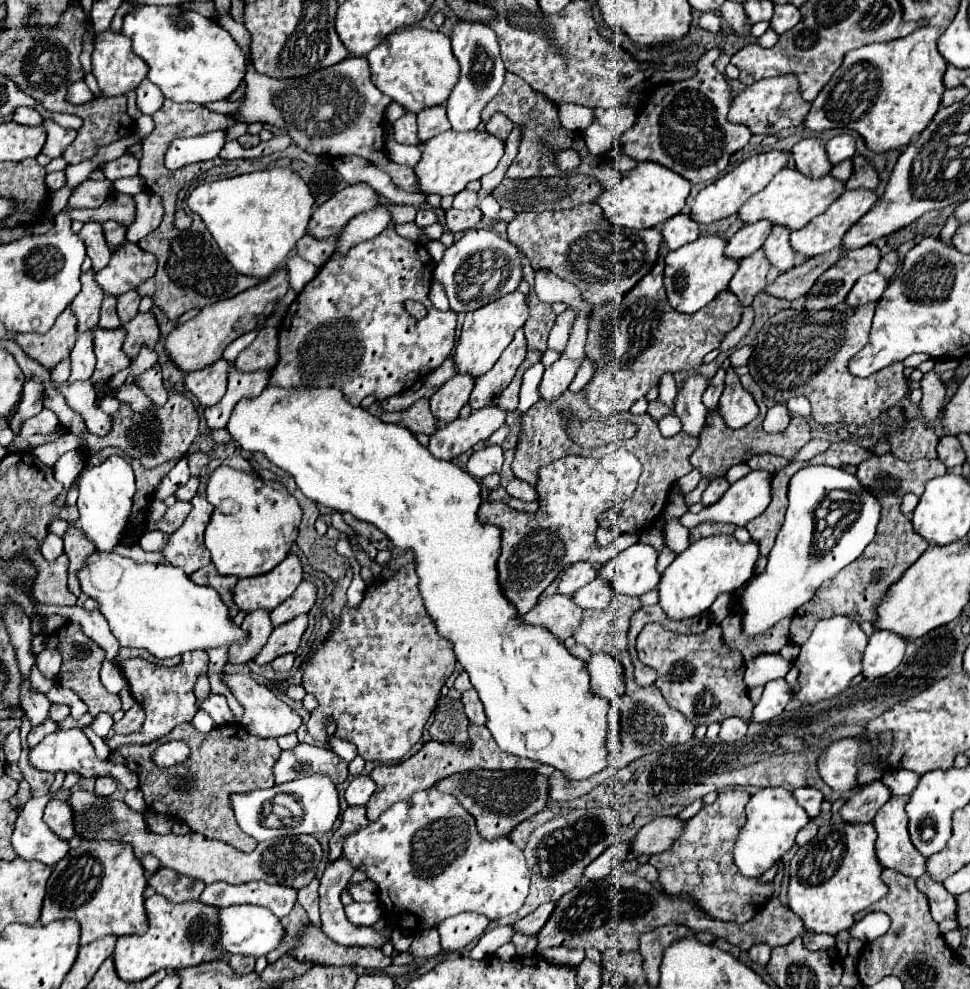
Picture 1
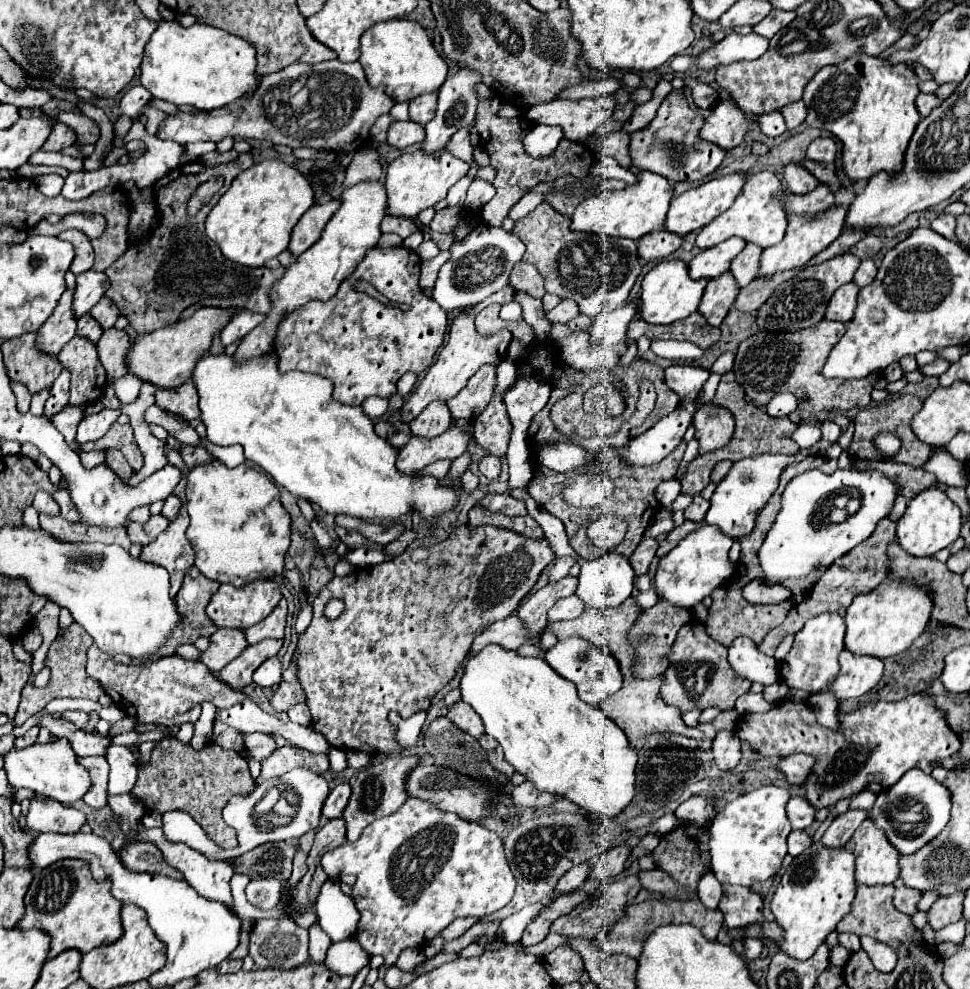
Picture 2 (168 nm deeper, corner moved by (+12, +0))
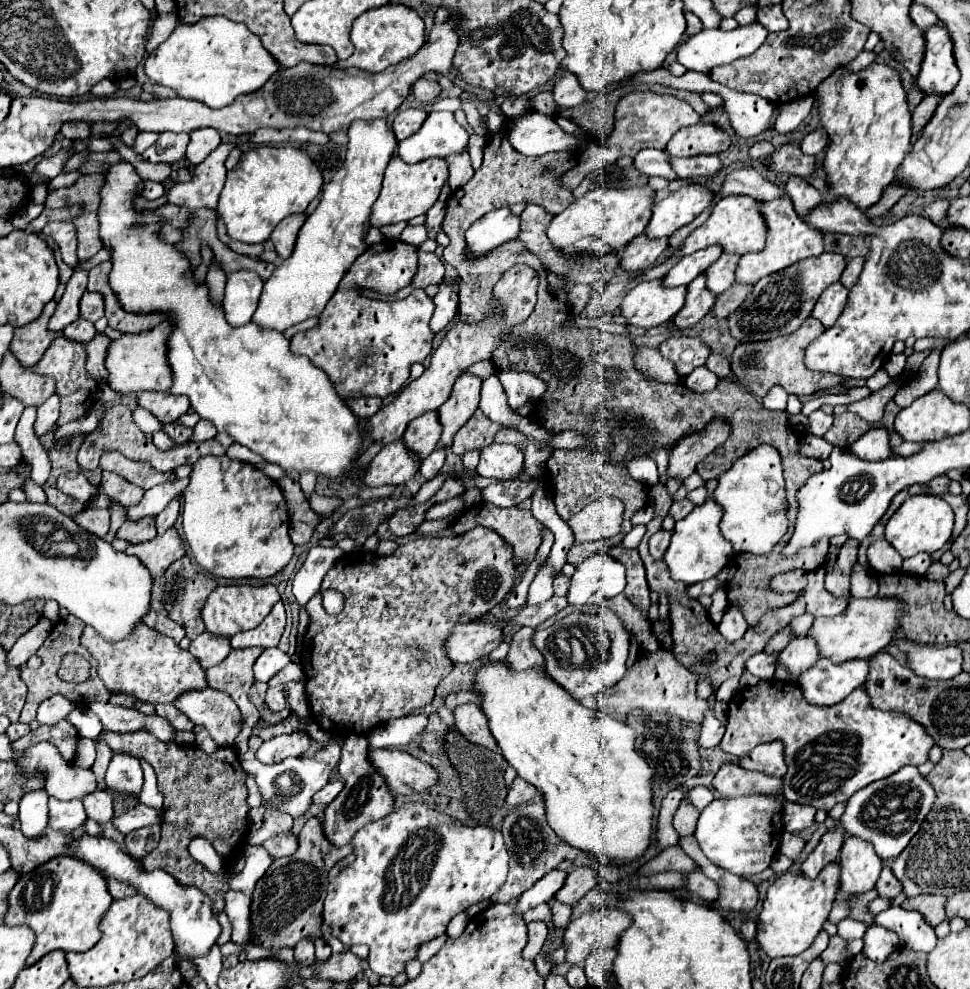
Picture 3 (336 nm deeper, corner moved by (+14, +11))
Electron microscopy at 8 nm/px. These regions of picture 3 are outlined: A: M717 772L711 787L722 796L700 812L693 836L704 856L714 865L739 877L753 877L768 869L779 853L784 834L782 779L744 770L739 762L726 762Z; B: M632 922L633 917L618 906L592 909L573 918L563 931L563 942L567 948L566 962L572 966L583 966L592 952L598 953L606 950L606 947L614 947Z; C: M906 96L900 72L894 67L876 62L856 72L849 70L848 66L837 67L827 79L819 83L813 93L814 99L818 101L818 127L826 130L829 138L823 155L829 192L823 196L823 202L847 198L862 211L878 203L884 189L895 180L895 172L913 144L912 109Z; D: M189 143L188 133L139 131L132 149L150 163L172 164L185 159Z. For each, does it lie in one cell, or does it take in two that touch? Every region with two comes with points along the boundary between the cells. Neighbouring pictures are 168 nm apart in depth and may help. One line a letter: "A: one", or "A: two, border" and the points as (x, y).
A: two, border (781, 793), (751, 793), (739, 796), (722, 796)
B: one
C: one
D: two, border (160, 134), (151, 144), (142, 155)

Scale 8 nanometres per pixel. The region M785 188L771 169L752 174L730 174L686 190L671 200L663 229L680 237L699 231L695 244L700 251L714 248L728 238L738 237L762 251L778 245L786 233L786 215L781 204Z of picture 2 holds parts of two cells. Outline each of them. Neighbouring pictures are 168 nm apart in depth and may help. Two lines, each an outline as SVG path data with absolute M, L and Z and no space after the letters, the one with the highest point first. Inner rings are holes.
M772 169L748 174L744 186L734 199L732 206L699 230L695 241L696 246L700 251L708 250L731 237L742 238L742 241L746 241L747 245L756 245L762 251L778 245L784 239L787 227L787 212L783 210L781 204L784 192L783 182Z
M730 174L724 175L722 178L713 178L708 182L699 183L698 186L686 190L677 198L673 198L663 223L664 231L683 237L691 232L701 230L732 206L734 199L742 190L746 178L747 174Z

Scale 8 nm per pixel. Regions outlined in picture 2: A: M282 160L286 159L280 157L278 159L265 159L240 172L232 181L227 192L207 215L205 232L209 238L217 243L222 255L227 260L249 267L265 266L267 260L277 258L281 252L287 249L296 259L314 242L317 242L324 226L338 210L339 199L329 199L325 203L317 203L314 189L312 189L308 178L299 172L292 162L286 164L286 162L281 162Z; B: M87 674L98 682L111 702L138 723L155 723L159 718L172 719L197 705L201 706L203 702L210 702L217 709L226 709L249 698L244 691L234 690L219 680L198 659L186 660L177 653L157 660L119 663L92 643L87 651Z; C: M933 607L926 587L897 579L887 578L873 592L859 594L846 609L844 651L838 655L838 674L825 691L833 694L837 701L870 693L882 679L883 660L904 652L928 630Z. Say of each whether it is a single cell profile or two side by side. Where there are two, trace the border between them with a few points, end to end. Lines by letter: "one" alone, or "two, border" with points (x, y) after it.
A: two, border (316, 202), (293, 226), (287, 244), (288, 248)
B: one
C: two, border (844, 650), (846, 649), (856, 656), (873, 656), (882, 660)

